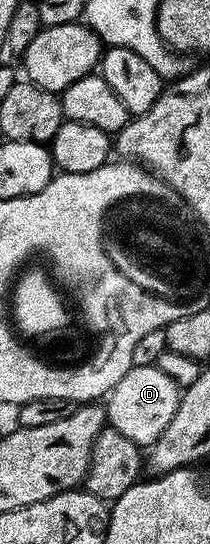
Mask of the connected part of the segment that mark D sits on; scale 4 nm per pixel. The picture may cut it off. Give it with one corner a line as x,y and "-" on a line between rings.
157,365
132,366
117,383
105,399
107,420
110,426
117,428
121,436
129,436
141,448
150,448
155,441
169,428
173,412
177,412
181,388
169,378

